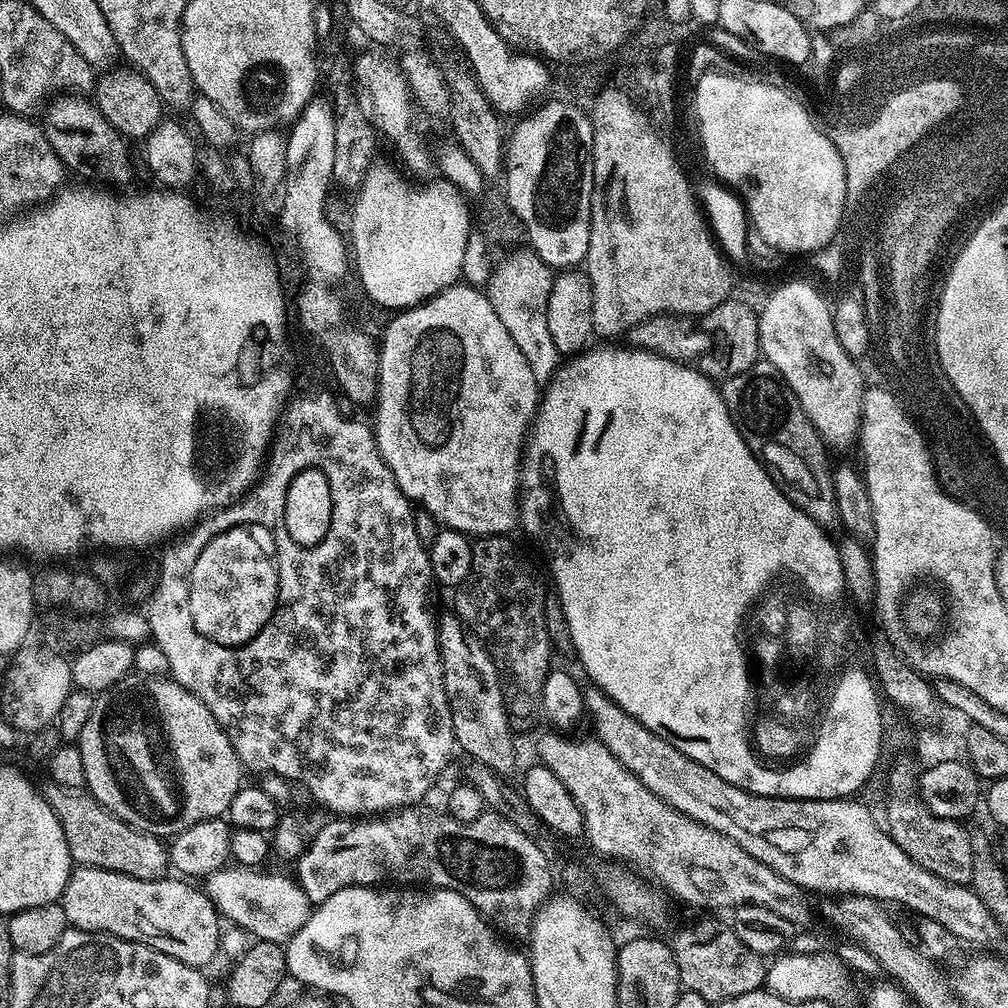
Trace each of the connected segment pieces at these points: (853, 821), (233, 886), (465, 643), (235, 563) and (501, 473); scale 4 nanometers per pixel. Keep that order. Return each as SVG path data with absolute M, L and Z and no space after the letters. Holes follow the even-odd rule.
M591 682L583 685L584 690L584 711L587 719L592 719L592 728L595 739L599 740L602 746L606 746L606 750L610 750L610 754L614 754L614 758L618 758L618 762L622 762L622 766L626 766L626 770L630 770L630 774L634 774L642 781L655 796L662 798L662 802L666 802L674 810L678 810L682 814L686 814L691 820L697 820L702 826L706 826L710 830L714 830L718 834L722 834L726 838L730 838L734 842L738 842L738 846L742 846L742 850L746 850L746 854L750 854L754 858L758 858L758 862L762 862L766 866L770 866L770 870L774 870L778 874L782 874L782 878L790 878L790 882L794 882L798 886L802 886L805 892L809 894L817 894L816 892L837 892L840 898L849 894L853 896L869 896L872 900L886 902L893 900L896 904L901 904L904 908L909 908L919 917L933 920L942 926L946 926L946 930L950 930L950 934L954 934L957 941L968 944L992 944L995 940L1001 939L998 922L994 920L990 912L986 910L986 906L982 904L978 894L972 891L971 887L962 884L951 884L942 878L938 878L934 874L930 874L930 870L926 870L922 866L918 866L918 862L914 862L905 852L900 849L898 842L894 842L892 837L882 827L878 821L872 817L872 812L864 804L859 804L856 798L841 798L839 800L787 800L785 796L759 796L753 792L745 792L744 789L734 786L730 782L726 782L722 778L718 778L718 774L714 774L714 770L710 770L706 766L702 766L698 762L694 762L694 758L690 758L682 752L682 750L670 746L670 742L666 742L663 736L654 734L650 730L646 730L646 726L642 726L642 722L638 722L630 714L626 714L626 710L622 710L622 706L618 706L618 702L612 699L600 689L599 686Z
M228 866L223 872L207 877L206 891L225 921L233 920L256 940L280 944L306 926L314 905L308 901L308 895L291 875L263 876L262 873L243 866Z
M449 614L449 616L442 616L439 619L437 627L437 636L439 638L440 646L440 660L443 662L444 670L444 689L447 692L447 700L450 702L451 708L451 722L452 729L455 732L456 744L457 747L463 752L463 750L470 756L469 759L472 759L475 763L484 764L490 768L497 775L509 775L509 771L516 764L516 752L514 750L514 740L512 738L512 732L510 727L512 727L511 721L508 718L508 714L504 706L504 695L501 694L500 678L497 674L496 667L493 664L493 660L489 658L488 652L485 650L483 644L472 632L465 628L464 624L461 623L458 616L454 614Z
M243 527L215 536L195 562L191 586L191 614L195 628L228 647L240 647L264 628L277 604L277 567L261 544Z
M457 282L451 288L445 288L431 300L416 305L414 308L403 309L388 324L388 329L384 332L384 340L380 344L380 390L378 401L375 403L376 424L374 431L376 434L376 445L398 486L408 497L413 505L426 509L427 512L440 521L446 528L453 528L459 532L467 534L469 530L492 530L494 524L496 528L501 528L505 534L511 533L513 528L510 520L502 516L500 508L494 516L494 506L518 506L518 496L496 496L496 494L518 494L520 490L520 461L526 443L526 437L532 427L537 407L542 395L538 387L538 381L534 374L530 374L530 365L526 363L526 358L522 358L522 350L518 350L514 338L510 338L510 330L502 326L502 318L494 314L494 306L488 300L483 291L476 288L467 288L464 282ZM488 500L506 500L506 504L496 504Z

